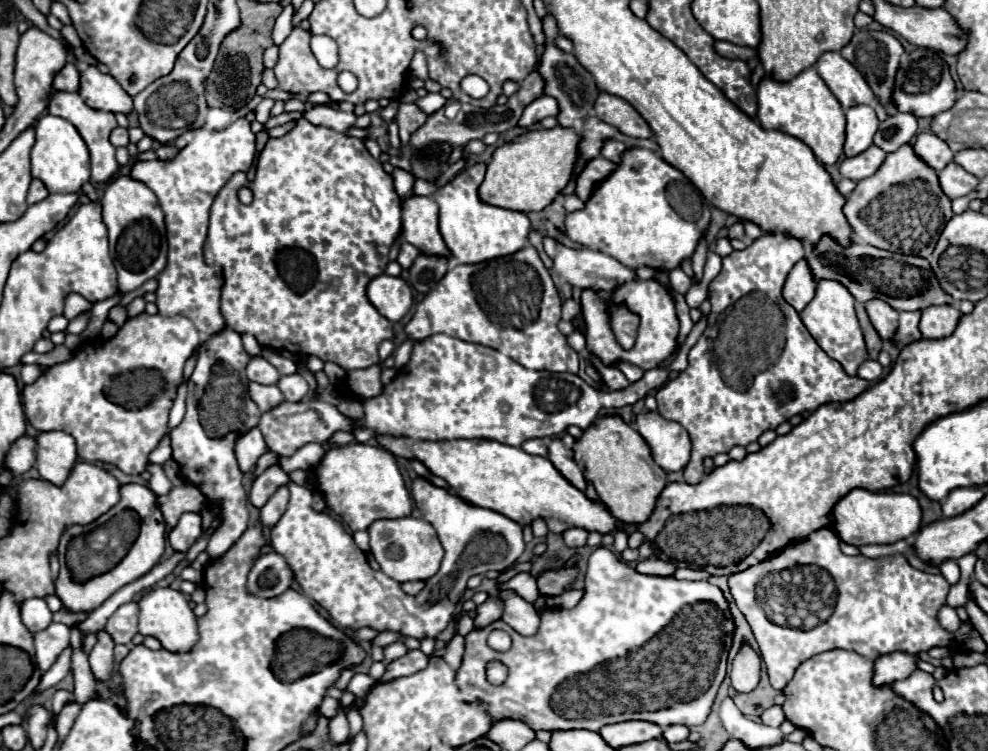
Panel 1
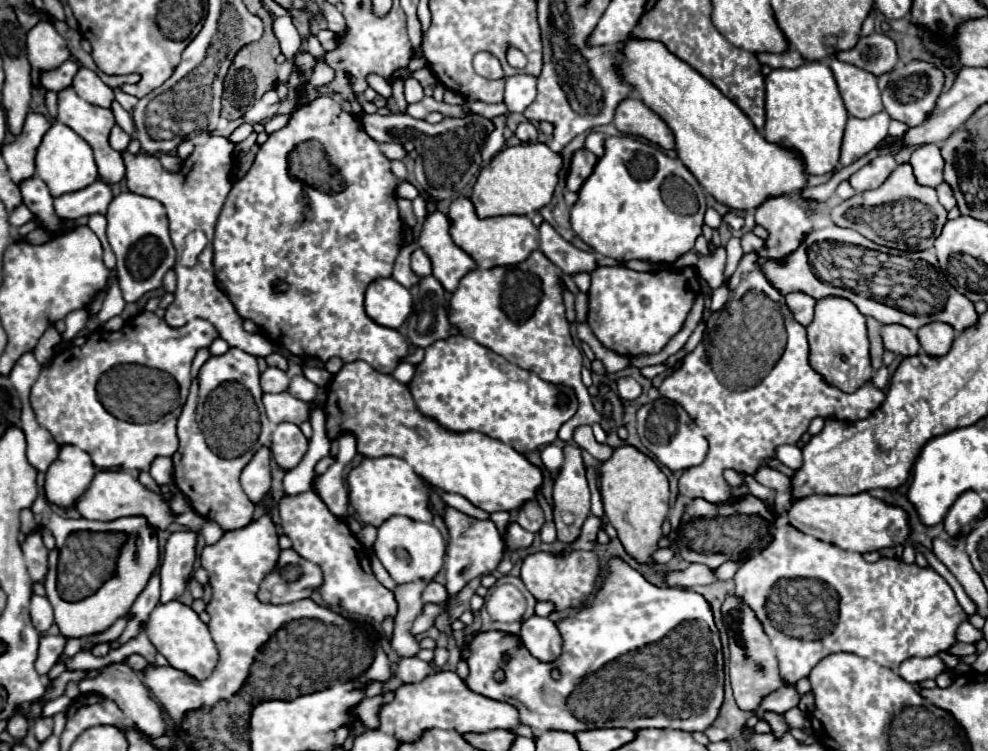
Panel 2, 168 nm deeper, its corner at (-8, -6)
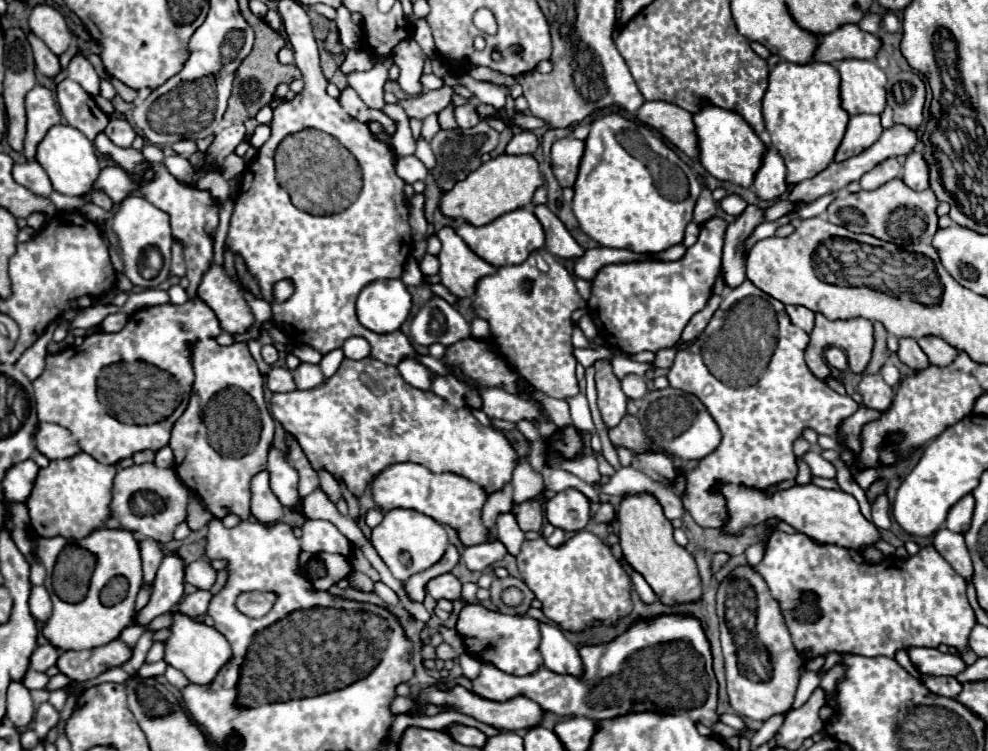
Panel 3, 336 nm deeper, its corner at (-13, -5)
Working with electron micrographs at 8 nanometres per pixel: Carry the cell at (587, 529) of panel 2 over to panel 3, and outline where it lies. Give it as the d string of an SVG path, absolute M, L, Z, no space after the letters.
M603 502L599 512L595 514L595 520L597 522L605 522L605 524L611 524L615 520L615 506L611 502Z

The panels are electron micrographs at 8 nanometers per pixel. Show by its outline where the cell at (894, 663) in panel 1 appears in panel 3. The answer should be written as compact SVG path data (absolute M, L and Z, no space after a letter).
M911 648L907 650L911 662L923 672L933 676L957 676L967 668L967 664L957 654L939 652L935 648Z

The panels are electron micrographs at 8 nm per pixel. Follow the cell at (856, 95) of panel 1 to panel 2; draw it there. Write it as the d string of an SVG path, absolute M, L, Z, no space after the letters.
M836 57L828 61L828 67L836 77L840 95L852 117L870 117L884 109L878 79L872 73L858 69L850 63L842 63Z

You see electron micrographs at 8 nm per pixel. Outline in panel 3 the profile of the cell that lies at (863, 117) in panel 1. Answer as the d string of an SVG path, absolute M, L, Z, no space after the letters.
M869 114L851 116L849 124L847 124L847 132L835 152L835 162L843 162L843 160L871 148L879 140L881 132L883 132L883 128L881 128L879 116L869 116Z

